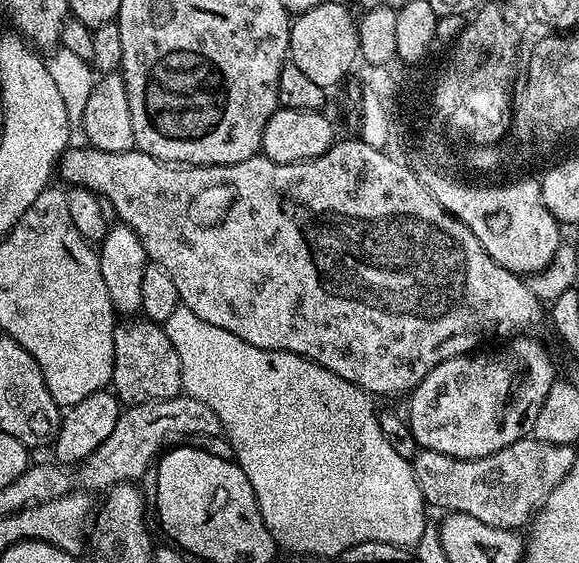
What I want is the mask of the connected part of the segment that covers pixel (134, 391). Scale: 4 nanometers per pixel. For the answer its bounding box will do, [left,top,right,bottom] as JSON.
[111,319,183,406]

